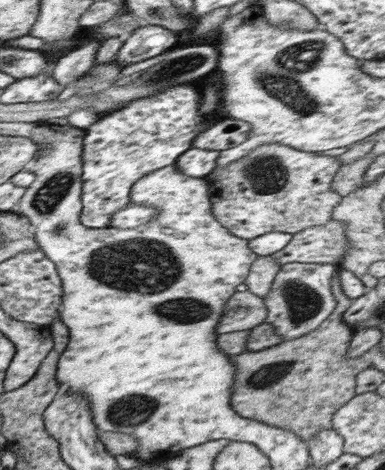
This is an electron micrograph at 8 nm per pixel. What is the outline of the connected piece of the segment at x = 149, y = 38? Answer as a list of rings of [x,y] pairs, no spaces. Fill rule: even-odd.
[[[144,24],[144,27],[138,27],[122,44],[115,61],[124,66],[146,61],[175,47],[178,38],[178,34],[160,25]]]

